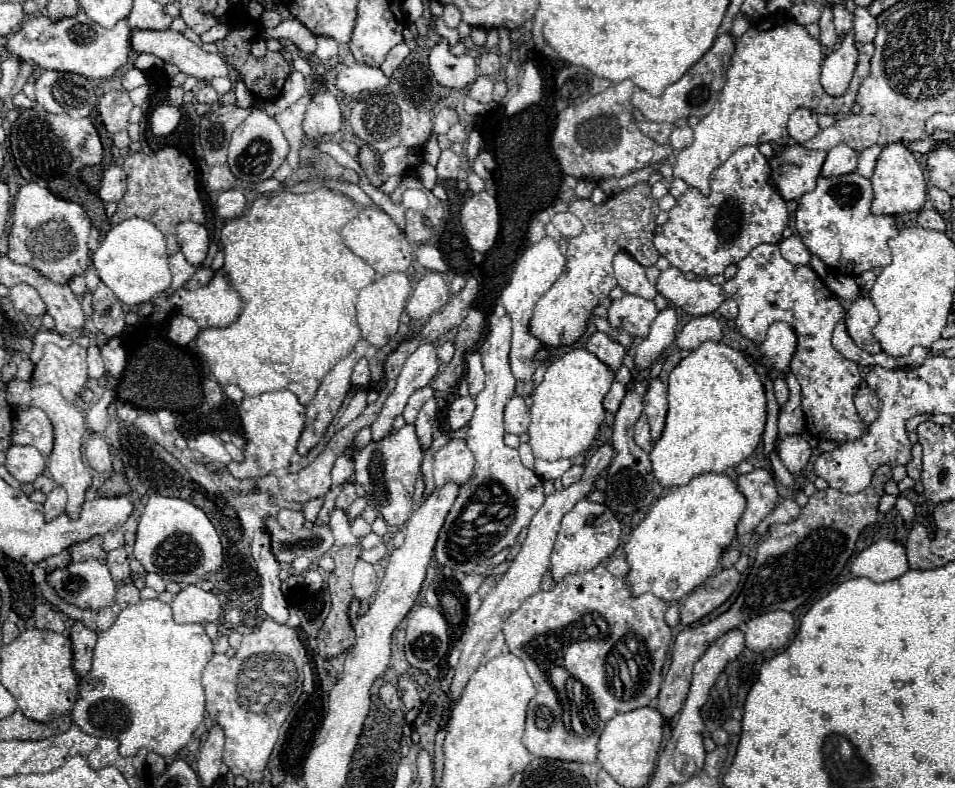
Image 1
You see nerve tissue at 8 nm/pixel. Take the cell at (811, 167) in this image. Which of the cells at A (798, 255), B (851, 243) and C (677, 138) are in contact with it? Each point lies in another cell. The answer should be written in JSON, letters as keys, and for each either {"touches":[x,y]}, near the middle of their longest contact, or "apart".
{"A":"apart","B":{"touches":[811,190]},"C":"apart"}

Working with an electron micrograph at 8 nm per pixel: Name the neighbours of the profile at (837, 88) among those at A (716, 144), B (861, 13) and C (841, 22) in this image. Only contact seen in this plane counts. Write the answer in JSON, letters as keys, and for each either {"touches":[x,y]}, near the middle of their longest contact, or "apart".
{"A":{"touches":[849,82]},"B":{"touches":[854,38]},"C":{"touches":[846,33]}}

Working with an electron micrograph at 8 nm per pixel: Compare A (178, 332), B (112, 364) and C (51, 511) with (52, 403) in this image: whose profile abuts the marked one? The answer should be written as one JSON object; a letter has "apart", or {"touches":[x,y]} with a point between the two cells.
{"A":"apart","B":"apart","C":{"touches":[66,494]}}

